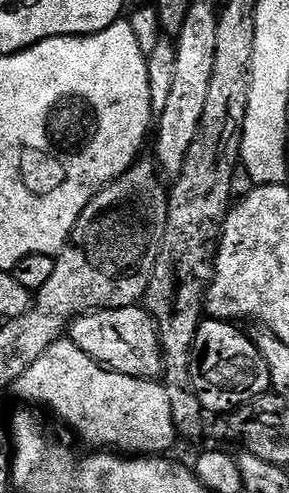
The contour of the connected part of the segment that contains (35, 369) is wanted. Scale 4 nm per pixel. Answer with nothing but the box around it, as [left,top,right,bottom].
[16,341,179,457]

